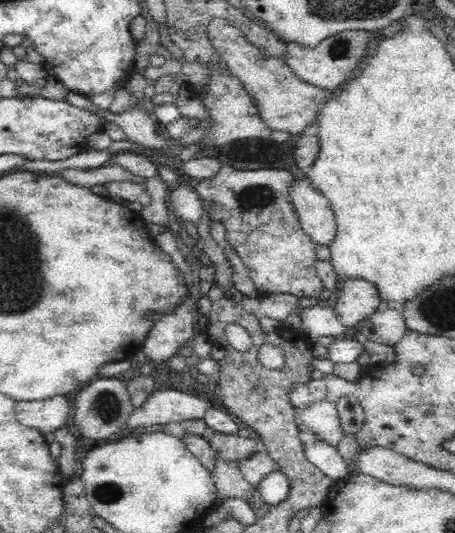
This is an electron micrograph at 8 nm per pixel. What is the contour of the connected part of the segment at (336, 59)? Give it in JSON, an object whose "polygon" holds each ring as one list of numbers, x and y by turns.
{"polygon":[[343,32,321,41,315,49,301,49,295,44,286,44,283,63,291,70,292,75,303,83,334,90,343,85,347,77,351,77,351,71,359,66,361,59,368,53,371,48,371,36,371,32]]}

